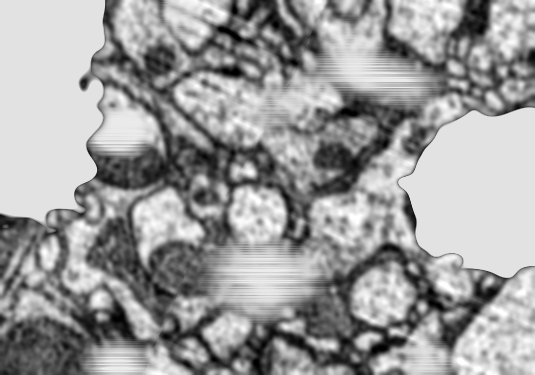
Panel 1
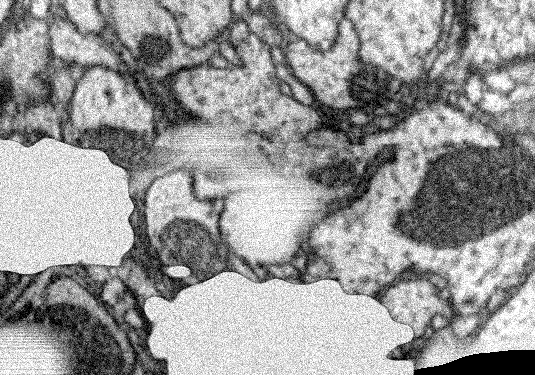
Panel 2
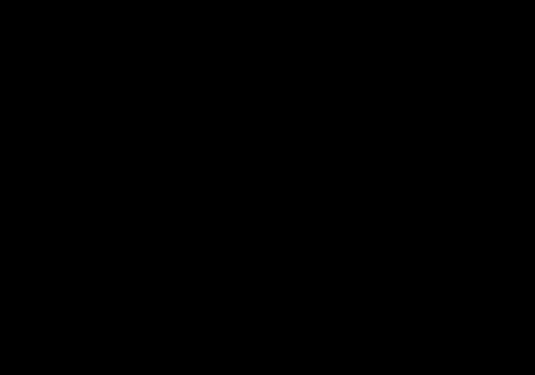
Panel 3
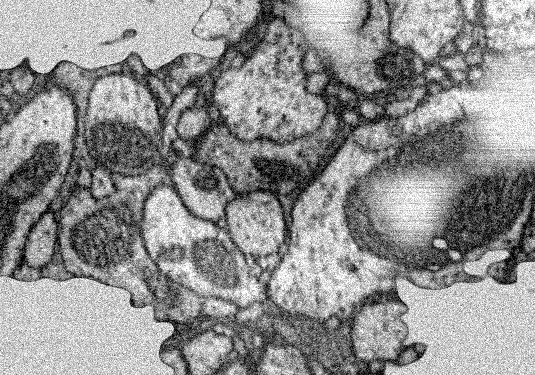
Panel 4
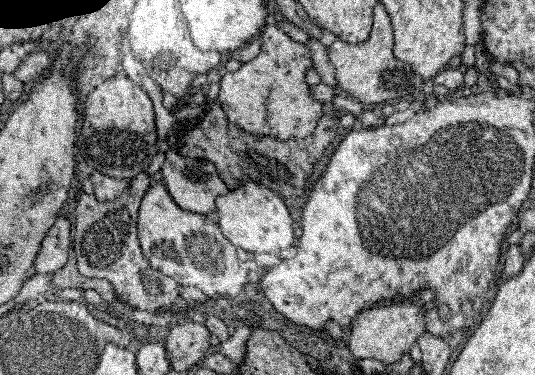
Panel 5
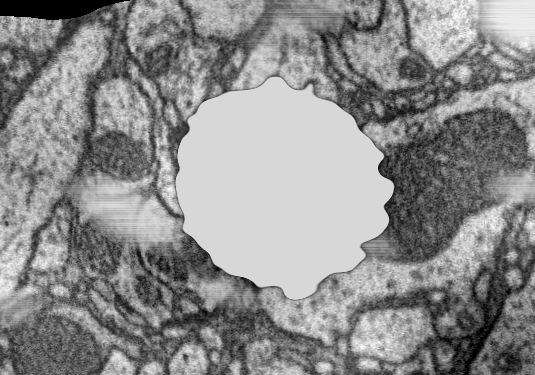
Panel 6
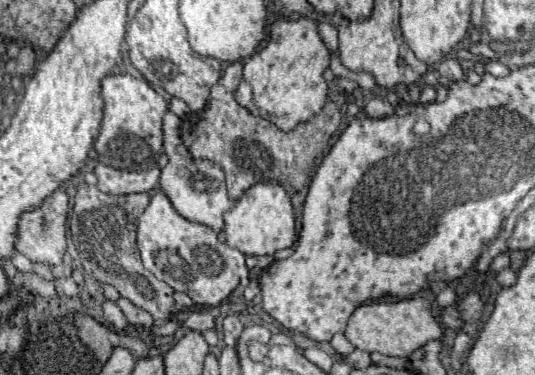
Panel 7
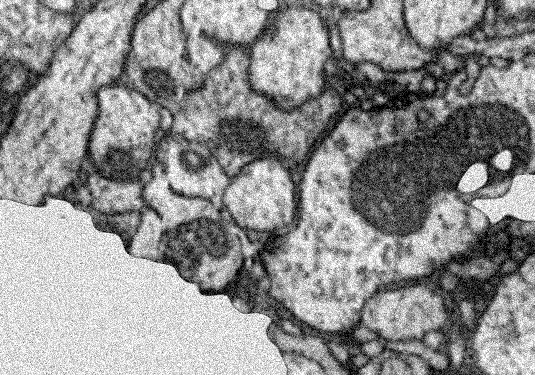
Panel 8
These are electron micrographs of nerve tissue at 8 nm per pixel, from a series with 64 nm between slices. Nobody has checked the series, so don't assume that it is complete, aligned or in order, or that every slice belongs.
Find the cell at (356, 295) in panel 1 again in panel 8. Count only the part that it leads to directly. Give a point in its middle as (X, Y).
(404, 314)

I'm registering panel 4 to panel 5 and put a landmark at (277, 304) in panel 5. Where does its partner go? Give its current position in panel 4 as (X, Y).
(282, 308)

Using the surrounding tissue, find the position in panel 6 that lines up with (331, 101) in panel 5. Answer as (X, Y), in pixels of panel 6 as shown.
(349, 91)

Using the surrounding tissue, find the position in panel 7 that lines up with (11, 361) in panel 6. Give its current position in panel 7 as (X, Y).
(13, 371)

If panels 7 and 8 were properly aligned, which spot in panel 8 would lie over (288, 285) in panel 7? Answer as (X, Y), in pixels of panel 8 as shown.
(294, 267)

